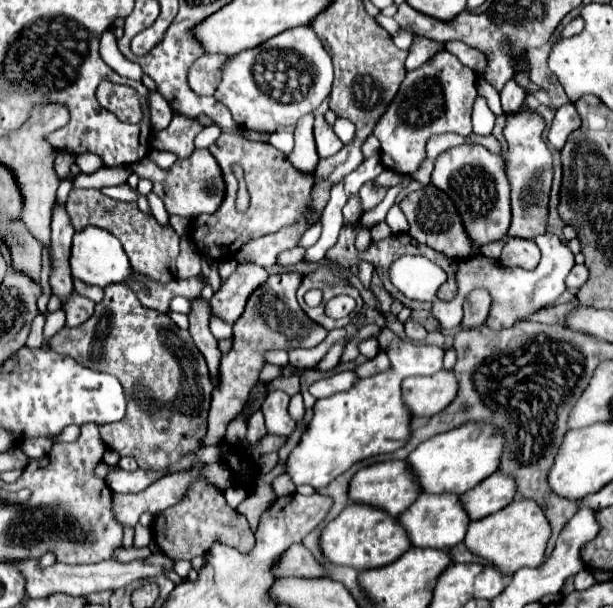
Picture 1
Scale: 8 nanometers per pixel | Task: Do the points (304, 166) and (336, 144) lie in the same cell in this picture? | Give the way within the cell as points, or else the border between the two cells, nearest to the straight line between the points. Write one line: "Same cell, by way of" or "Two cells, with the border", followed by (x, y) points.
Two cells, with the border (315, 117), (313, 134), (316, 149), (318, 152), (318, 157), (321, 160)

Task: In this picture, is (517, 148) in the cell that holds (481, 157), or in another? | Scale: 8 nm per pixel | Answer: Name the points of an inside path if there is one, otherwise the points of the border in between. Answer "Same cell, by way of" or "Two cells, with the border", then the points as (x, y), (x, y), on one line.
Two cells, with the border (465, 142), (483, 145), (492, 153), (500, 154), (505, 159), (505, 172), (507, 172), (511, 188), (512, 214), (507, 233)

